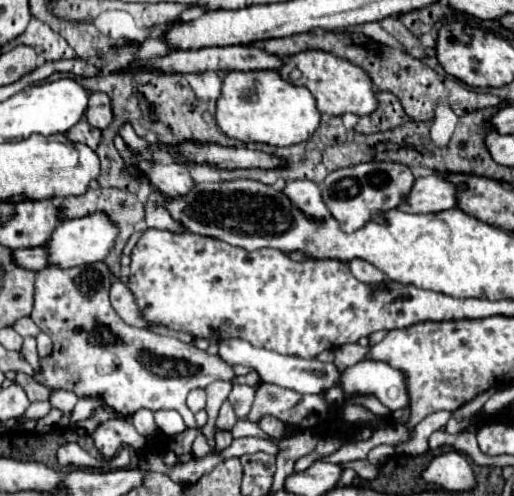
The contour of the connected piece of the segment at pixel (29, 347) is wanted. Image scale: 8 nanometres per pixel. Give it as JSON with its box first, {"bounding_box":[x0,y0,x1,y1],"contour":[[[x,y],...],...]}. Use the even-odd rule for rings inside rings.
{"bounding_box":[21,338,39,370],"contour":[[[25,338],[21,354],[35,370],[39,370],[39,356],[37,356],[37,348],[35,348],[35,338]]]}

